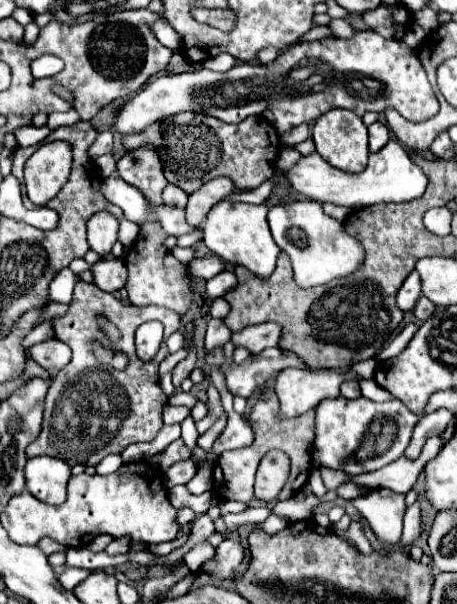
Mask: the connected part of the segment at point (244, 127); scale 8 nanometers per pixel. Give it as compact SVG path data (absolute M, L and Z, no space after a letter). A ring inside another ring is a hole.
M185 112L165 118L165 122L157 122L157 126L149 126L145 134L123 138L127 150L135 150L147 142L157 148L167 180L183 188L187 194L193 194L217 176L231 178L239 190L259 188L269 176L273 176L275 160L281 150L277 130L263 116L249 116L241 124L225 124L209 114Z

